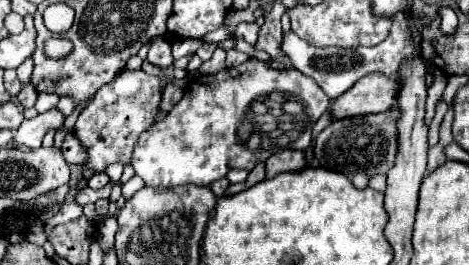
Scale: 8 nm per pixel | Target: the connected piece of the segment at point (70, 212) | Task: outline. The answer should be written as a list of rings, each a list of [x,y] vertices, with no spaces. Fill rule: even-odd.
[[[70,200],[66,204],[62,204],[60,212],[56,216],[52,216],[48,222],[46,222],[46,228],[52,228],[56,224],[62,224],[62,222],[70,222],[74,218],[78,218],[82,214],[82,206],[76,202],[76,200]]]

